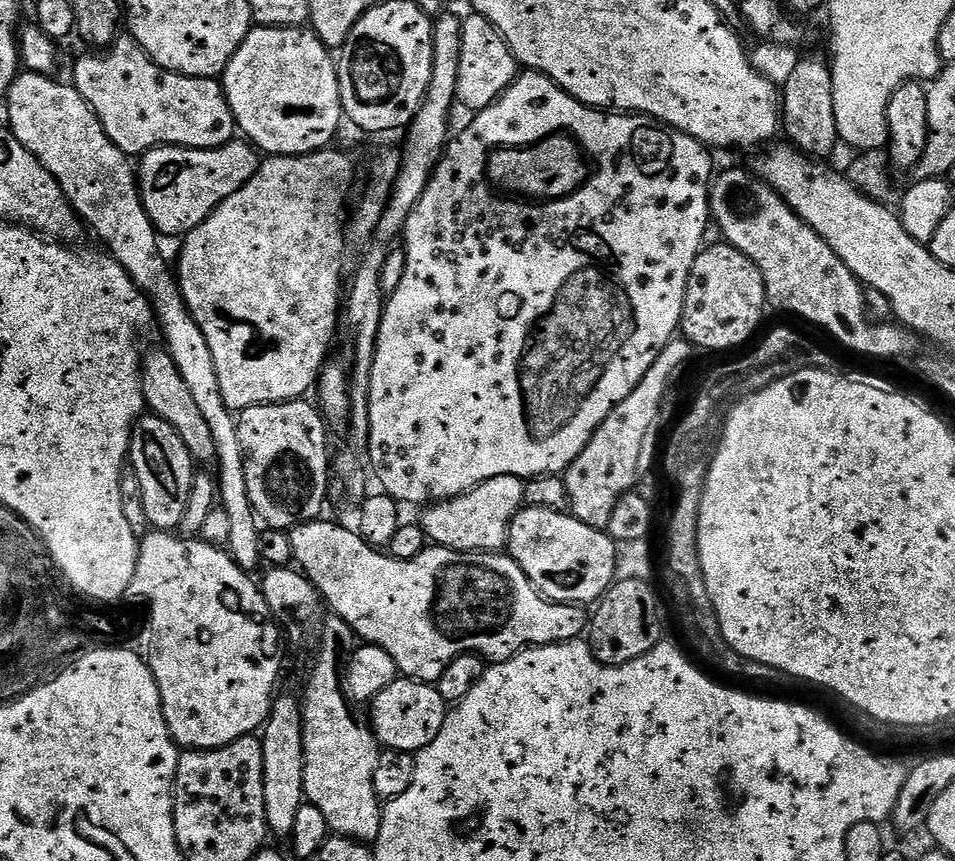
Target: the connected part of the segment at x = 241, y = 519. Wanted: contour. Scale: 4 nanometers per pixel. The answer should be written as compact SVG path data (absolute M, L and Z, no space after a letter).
M27 70L21 71L16 80L10 86L6 97L8 103L8 124L7 127L26 146L50 174L62 186L64 197L70 202L70 206L80 217L85 225L88 224L96 231L96 236L101 240L103 247L111 255L116 257L130 274L130 278L135 284L139 284L141 289L154 301L158 309L158 328L164 331L164 336L168 339L166 351L170 358L174 358L174 366L178 366L178 374L182 374L182 379L186 382L186 387L190 389L190 394L194 398L194 403L198 405L198 411L202 418L210 425L210 434L214 434L214 446L220 464L220 476L218 474L218 500L230 518L231 529L227 551L230 553L236 565L244 569L245 572L255 573L256 567L261 567L260 559L260 533L261 529L256 528L258 517L256 511L252 509L250 494L246 490L246 470L244 469L244 451L242 442L238 438L236 429L237 417L233 409L226 406L222 398L222 386L218 386L218 366L214 366L214 354L210 354L210 342L206 342L206 334L194 322L190 314L187 302L184 301L184 295L180 293L180 285L177 277L168 269L168 264L164 261L164 256L160 253L161 237L156 231L156 227L150 222L150 218L144 209L144 203L140 197L140 186L138 183L138 172L134 167L133 161L114 142L110 142L108 135L102 130L102 122L94 114L94 110L78 94L78 90L71 83L59 84L56 78L52 76L40 76L37 72Z

